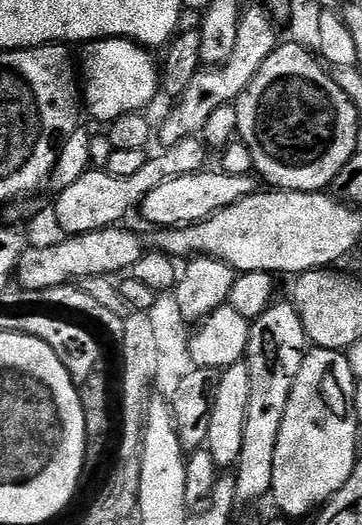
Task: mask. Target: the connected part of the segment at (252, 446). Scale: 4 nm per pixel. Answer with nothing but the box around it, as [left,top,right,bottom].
[235,301,311,506]

